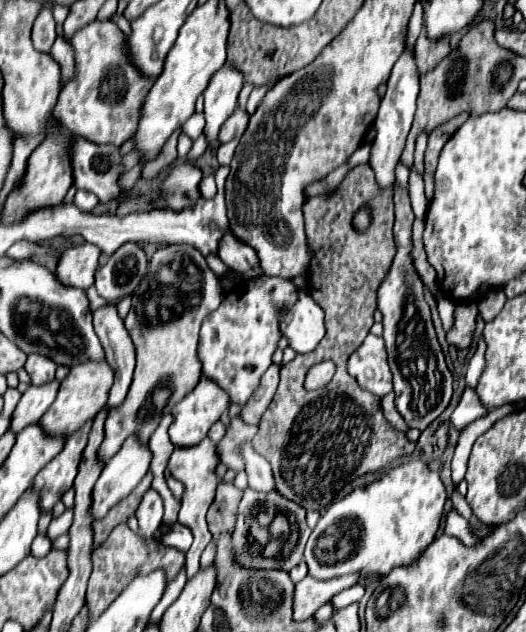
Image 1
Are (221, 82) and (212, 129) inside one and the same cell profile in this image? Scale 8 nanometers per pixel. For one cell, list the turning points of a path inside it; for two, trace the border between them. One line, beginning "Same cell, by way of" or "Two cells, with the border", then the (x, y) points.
Same cell, by way of (227, 95)

